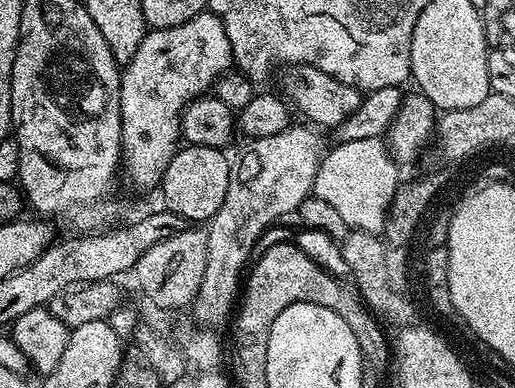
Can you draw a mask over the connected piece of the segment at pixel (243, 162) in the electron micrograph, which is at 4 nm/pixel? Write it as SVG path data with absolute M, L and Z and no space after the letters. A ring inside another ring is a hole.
M291 125L287 129L283 129L283 133L275 133L275 137L259 137L248 140L244 144L246 147L238 153L237 159L235 155L232 160L229 168L227 197L223 197L223 205L219 205L219 209L213 214L205 231L207 237L207 273L203 277L203 285L197 295L209 295L209 315L204 320L206 324L216 324L220 315L228 313L229 302L232 299L234 302L238 298L239 288L243 283L243 272L250 262L249 254L260 235L281 221L284 215L292 216L301 202L310 198L315 173L319 169L327 150L327 143L321 140L322 132L316 126L304 126Z

